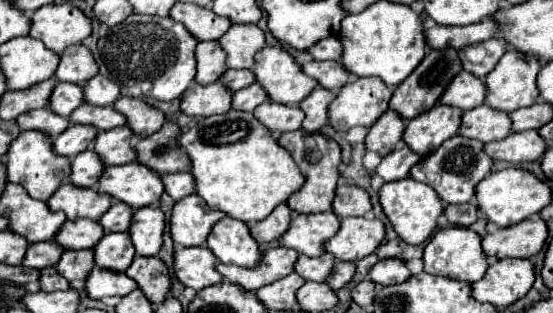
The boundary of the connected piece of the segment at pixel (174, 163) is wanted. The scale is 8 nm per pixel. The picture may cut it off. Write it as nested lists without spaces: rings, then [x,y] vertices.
[[[166,121],[160,131],[150,137],[144,137],[136,145],[138,161],[154,169],[158,175],[190,171],[190,157],[178,145],[180,127],[174,121]]]

